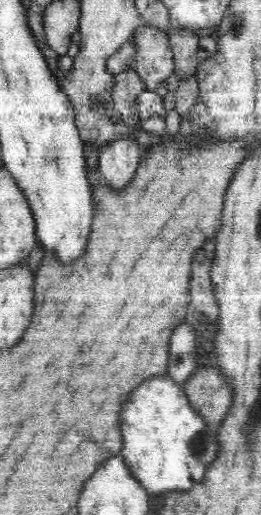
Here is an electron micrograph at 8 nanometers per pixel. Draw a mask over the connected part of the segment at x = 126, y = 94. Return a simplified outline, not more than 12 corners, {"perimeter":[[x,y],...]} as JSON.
{"perimeter":[[134,67],[115,75],[108,96],[120,121],[140,126],[136,99],[146,88]]}

